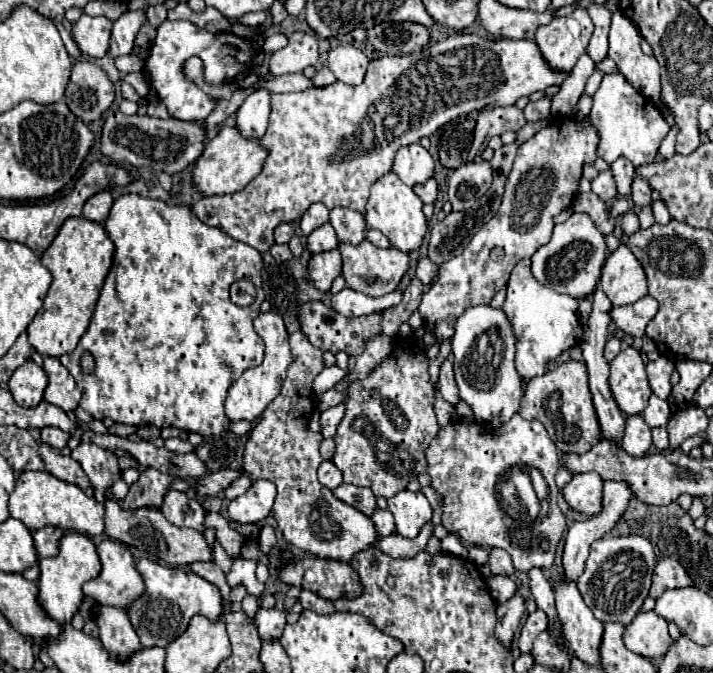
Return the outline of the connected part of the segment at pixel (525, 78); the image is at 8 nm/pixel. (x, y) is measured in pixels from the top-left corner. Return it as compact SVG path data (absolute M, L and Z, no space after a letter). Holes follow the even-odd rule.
M455 34L443 42L425 46L421 54L413 52L407 56L383 56L371 60L367 76L359 86L335 82L305 92L273 94L269 128L261 138L261 144L269 148L261 174L239 192L201 198L193 206L193 212L203 224L219 228L259 252L267 252L275 244L273 230L283 222L289 224L301 220L303 212L315 202L325 204L329 210L345 206L365 214L371 184L375 184L379 176L391 172L397 148L419 142L423 136L431 136L437 128L457 116L467 116L473 110L493 106L513 106L521 96L531 96L549 86L561 86L567 76L567 72L555 72L555 68L543 60L543 54L533 40L487 40L475 34ZM397 70L405 72L397 78Z

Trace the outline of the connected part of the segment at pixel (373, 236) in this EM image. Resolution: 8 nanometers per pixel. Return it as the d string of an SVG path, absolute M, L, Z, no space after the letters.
M367 228L365 238L367 238L371 244L379 246L379 248L389 248L389 246L391 246L391 244L389 244L389 240L387 240L379 230L373 230L373 228Z

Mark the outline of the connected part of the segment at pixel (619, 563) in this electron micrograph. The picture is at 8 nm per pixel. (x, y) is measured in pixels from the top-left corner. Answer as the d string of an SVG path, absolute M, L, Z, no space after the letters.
M605 536L591 544L591 554L585 562L585 570L577 580L577 588L591 608L595 618L603 624L619 622L627 626L641 610L643 600L649 594L651 578L655 570L655 552L643 536Z

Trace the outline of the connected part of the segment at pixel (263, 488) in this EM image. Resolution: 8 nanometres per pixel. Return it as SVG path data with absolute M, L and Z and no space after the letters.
M253 480L253 486L243 496L229 502L229 518L239 524L259 524L271 512L275 494L273 482Z

